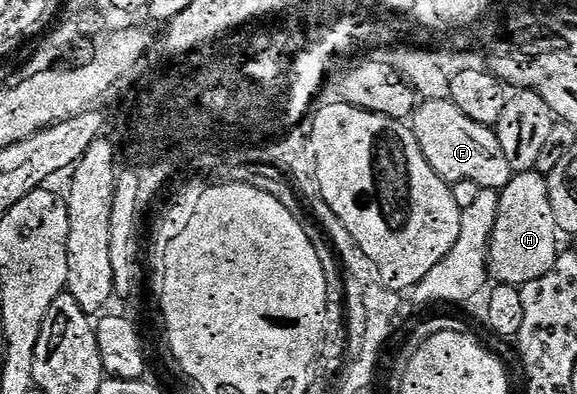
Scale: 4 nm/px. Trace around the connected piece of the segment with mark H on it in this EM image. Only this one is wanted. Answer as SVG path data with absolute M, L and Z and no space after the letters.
M534 171L531 173L514 173L513 178L507 183L505 189L500 190L501 210L499 219L495 225L493 238L489 244L489 271L494 282L503 285L526 285L528 281L539 279L547 275L553 269L554 263L559 256L557 249L557 214L555 212L555 201L551 196L549 182L542 174Z

